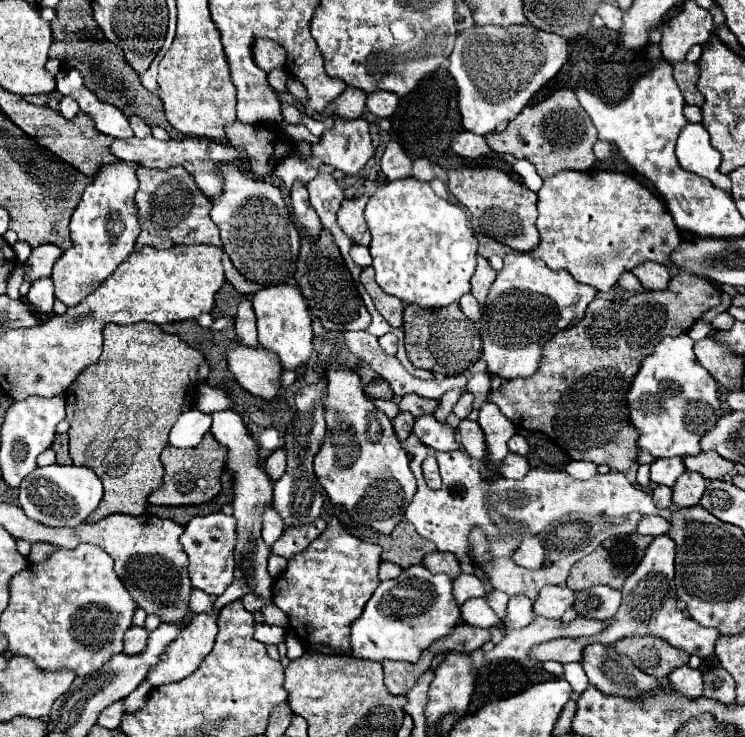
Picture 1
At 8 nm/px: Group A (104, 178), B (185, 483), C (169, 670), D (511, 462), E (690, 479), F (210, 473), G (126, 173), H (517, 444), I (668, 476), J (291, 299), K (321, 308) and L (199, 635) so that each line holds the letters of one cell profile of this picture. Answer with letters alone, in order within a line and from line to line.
A G
B F
C L
D
E
H
I
J
K

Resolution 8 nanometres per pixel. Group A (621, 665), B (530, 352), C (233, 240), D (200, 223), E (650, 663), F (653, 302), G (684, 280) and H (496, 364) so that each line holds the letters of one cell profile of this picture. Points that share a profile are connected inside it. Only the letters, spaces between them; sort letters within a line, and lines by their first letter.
A
B H
C
D
E
F G

